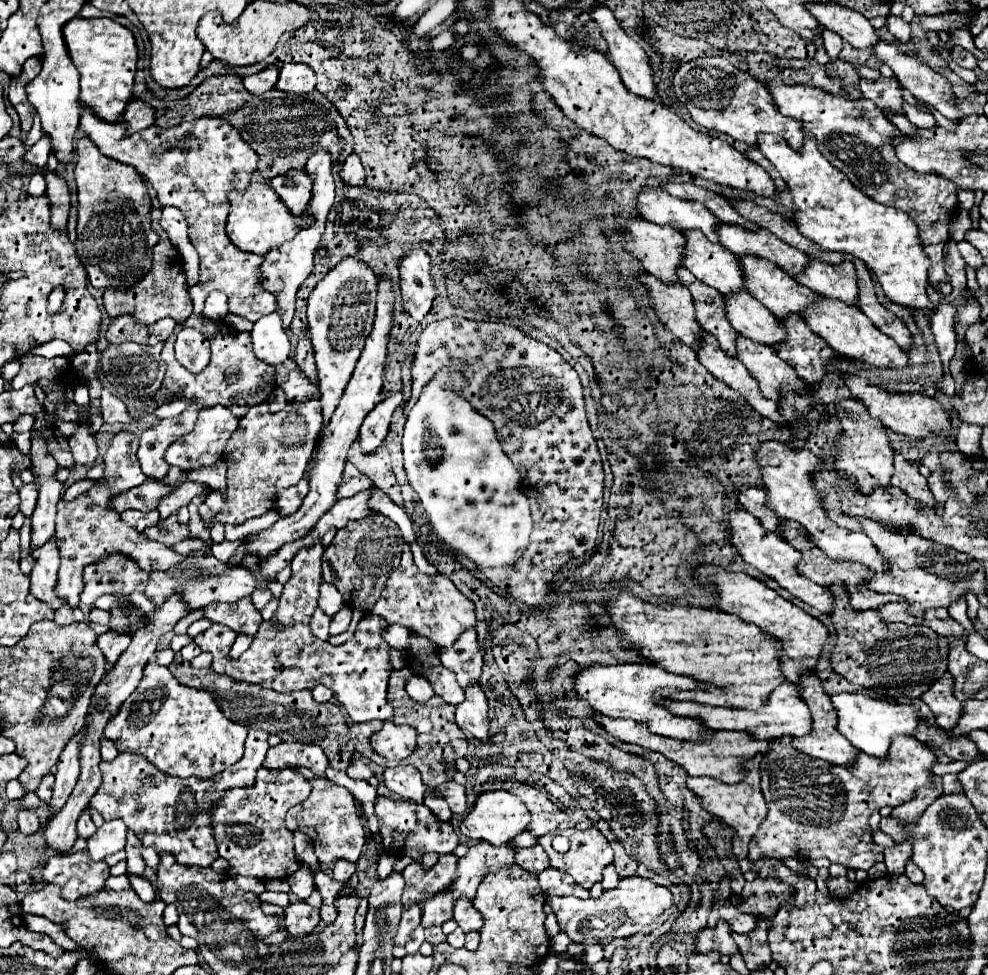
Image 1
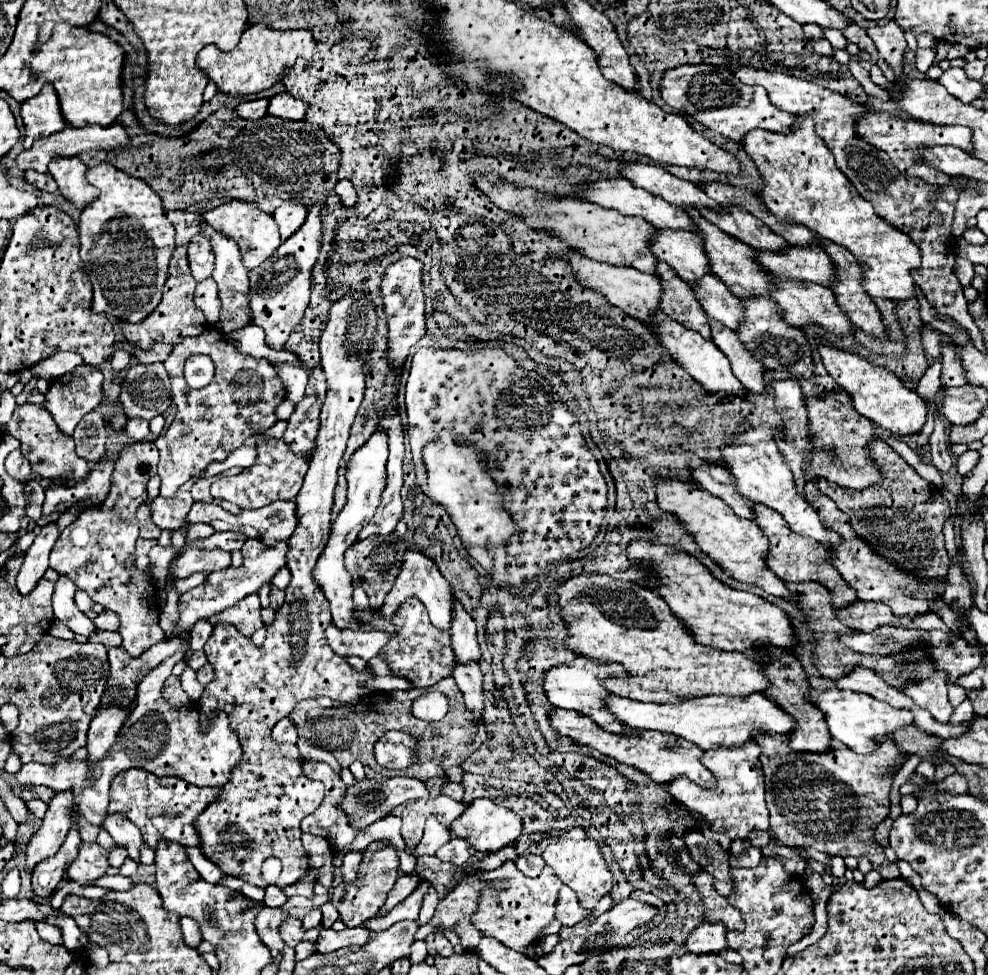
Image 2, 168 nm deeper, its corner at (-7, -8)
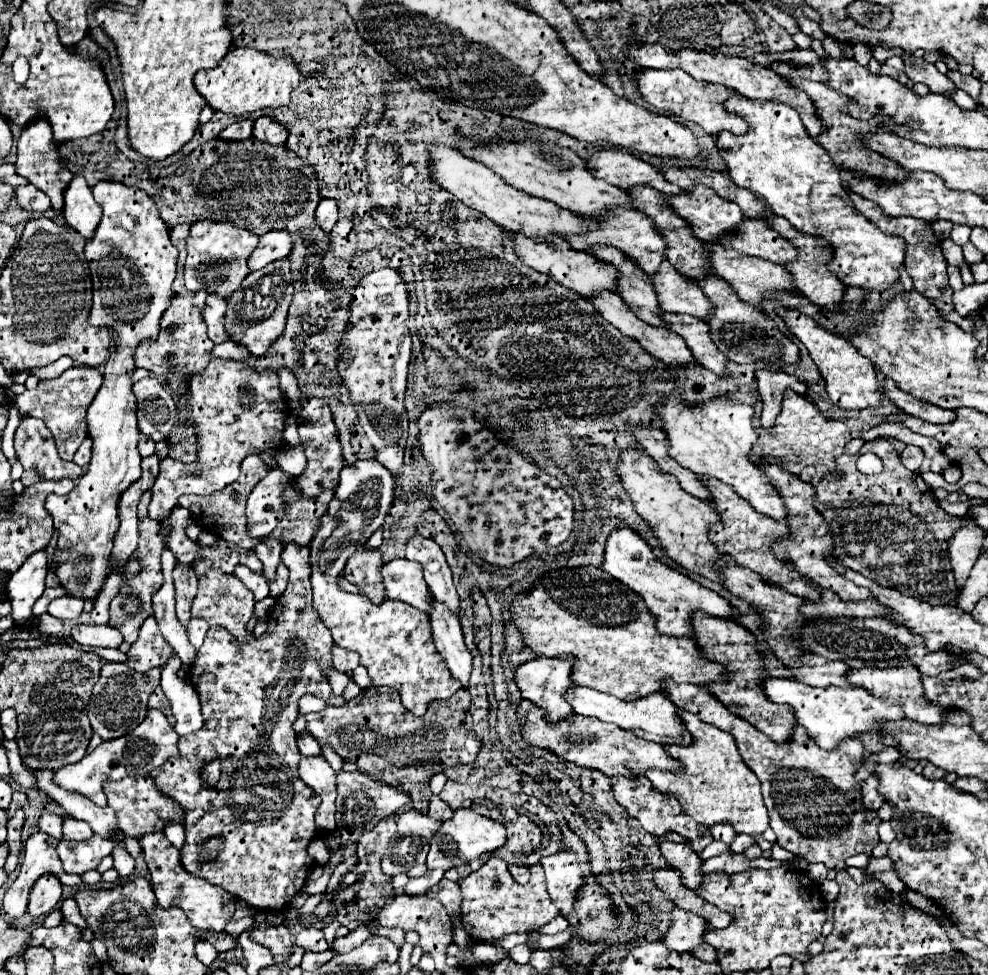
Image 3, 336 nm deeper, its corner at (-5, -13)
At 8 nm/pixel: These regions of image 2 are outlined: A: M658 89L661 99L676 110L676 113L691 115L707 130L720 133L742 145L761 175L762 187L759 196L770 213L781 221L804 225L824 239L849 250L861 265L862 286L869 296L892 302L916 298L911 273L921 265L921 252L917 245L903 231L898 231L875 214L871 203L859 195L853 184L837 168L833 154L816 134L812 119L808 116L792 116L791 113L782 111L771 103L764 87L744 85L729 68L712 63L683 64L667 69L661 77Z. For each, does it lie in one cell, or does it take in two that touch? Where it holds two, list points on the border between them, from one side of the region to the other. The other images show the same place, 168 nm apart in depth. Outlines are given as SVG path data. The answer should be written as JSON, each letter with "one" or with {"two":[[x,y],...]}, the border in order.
{"A":{"two":[[794,116],[786,134],[765,128],[752,128],[740,139],[740,143]]}}

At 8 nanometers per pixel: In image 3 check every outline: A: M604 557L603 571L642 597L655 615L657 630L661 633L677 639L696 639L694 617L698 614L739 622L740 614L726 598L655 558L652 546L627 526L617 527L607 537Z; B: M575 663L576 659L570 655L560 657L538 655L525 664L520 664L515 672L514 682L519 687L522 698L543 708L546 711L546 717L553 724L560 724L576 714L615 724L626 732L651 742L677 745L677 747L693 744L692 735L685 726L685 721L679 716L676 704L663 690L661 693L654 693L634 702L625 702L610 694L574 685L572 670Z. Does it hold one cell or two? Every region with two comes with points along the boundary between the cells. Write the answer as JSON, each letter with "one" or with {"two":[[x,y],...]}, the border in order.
{"A":"one","B":{"two":[[574,685],[565,695],[565,699],[572,706],[575,713]]}}

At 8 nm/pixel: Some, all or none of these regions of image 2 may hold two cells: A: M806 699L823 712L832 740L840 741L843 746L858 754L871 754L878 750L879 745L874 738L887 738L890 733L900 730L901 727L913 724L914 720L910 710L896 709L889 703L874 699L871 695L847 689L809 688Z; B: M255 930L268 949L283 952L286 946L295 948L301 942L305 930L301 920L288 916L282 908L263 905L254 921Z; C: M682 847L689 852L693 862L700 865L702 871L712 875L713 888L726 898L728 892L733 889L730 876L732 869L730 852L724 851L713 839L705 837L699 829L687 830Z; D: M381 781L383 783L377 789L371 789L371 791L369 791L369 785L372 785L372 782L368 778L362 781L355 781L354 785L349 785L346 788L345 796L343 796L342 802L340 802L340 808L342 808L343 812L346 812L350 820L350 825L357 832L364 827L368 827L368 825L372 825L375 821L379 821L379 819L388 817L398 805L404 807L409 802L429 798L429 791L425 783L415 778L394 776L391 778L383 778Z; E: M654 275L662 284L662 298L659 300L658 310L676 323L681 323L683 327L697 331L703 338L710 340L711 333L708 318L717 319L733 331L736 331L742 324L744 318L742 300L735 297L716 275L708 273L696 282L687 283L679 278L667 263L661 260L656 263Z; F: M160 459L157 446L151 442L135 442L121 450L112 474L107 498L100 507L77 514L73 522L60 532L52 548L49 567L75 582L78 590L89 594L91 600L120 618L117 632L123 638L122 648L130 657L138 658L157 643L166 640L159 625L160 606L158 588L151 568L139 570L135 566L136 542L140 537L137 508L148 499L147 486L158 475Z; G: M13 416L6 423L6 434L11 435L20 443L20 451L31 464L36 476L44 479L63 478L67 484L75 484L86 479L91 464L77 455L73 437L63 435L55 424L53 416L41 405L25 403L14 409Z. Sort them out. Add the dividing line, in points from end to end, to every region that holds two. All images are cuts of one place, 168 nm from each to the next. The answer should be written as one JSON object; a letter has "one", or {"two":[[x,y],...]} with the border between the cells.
{"A":"one","B":{"two":[[287,915],[279,923],[278,927],[278,933],[285,946]]},"C":"one","D":"one","E":{"two":[[689,283],[688,285],[693,291],[694,297],[708,317]]},"F":"one","G":"one"}

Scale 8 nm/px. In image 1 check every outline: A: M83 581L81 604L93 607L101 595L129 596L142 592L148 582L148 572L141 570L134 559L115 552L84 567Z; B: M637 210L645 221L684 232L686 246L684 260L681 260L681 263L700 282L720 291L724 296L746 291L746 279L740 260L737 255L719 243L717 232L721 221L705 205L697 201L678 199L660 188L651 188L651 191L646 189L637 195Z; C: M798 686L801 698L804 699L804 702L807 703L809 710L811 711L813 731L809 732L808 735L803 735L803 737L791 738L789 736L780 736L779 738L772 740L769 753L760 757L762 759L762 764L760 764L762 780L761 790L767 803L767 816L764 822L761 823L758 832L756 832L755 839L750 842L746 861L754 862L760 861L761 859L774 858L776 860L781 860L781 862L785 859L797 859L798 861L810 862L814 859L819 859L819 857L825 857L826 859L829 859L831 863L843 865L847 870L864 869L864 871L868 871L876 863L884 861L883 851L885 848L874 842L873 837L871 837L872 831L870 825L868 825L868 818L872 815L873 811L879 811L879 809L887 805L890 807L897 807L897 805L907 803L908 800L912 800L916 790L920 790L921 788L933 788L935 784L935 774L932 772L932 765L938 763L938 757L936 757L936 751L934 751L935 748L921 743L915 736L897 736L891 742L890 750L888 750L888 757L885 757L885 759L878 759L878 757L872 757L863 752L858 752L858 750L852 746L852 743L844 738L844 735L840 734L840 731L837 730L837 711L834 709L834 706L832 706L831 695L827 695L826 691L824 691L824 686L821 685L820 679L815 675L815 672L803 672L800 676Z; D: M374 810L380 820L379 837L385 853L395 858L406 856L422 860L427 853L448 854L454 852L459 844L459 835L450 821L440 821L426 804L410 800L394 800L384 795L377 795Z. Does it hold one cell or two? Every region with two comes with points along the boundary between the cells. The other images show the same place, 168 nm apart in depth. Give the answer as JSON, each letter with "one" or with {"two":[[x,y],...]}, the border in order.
{"A":"one","B":{"two":[[682,231],[696,228],[711,242],[718,242]]},"C":{"two":[[792,738],[791,744],[797,750],[840,766],[849,767],[859,752]]},"D":"one"}

